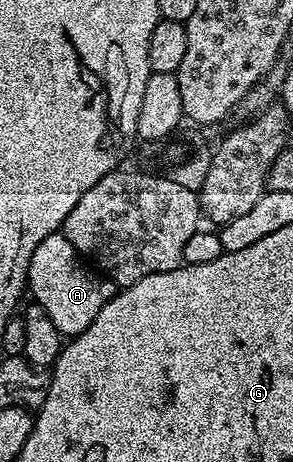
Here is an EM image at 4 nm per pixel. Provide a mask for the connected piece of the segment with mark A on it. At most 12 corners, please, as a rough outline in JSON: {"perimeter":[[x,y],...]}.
{"perimeter":[[44,237],[26,282],[63,337],[116,294],[68,237]]}

